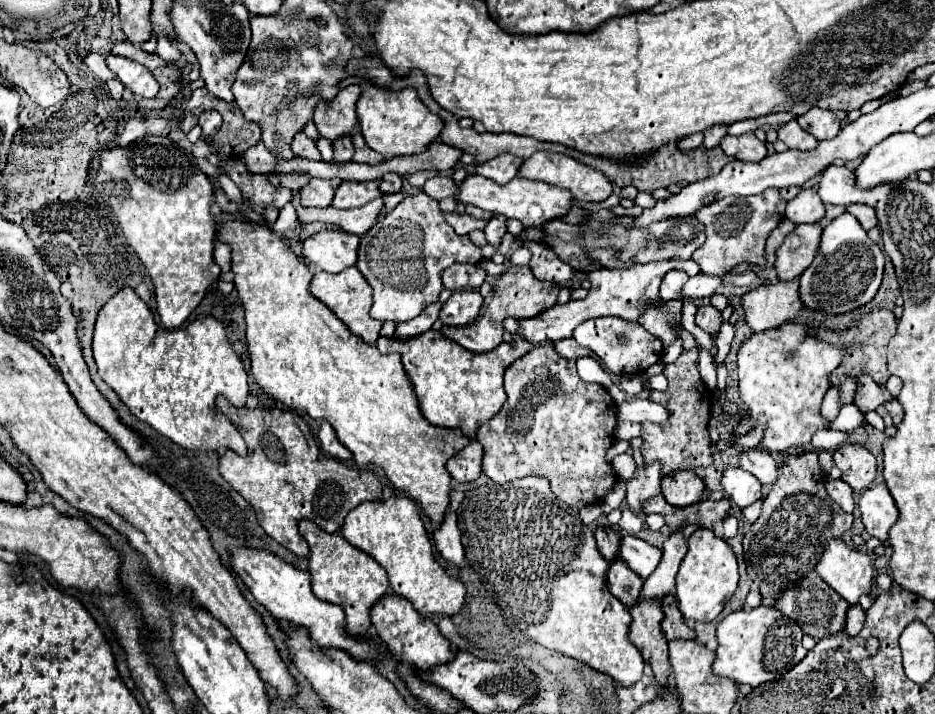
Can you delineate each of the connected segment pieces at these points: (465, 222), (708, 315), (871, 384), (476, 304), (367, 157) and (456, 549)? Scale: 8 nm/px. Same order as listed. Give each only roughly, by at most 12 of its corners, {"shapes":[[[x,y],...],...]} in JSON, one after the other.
{"shapes":[[[444,212],[444,218],[456,234],[483,231],[485,220],[474,220],[468,214]],[[712,304],[698,308],[696,324],[708,334],[718,334],[720,312]],[[870,376],[856,378],[854,404],[860,412],[876,410],[892,394]],[[478,290],[452,292],[440,310],[446,326],[474,322],[482,306]],[[360,132],[352,134],[354,162],[380,164],[382,154],[366,146]],[[446,510],[432,534],[434,546],[456,566],[464,566],[464,550],[456,514]]]}

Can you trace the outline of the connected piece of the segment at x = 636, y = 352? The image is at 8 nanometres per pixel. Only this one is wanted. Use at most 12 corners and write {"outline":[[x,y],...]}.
{"outline":[[586,320],[574,330],[614,374],[642,374],[664,346],[638,322]]}

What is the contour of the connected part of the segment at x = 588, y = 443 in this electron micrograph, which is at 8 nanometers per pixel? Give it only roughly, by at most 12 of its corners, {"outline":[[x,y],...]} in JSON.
{"outline":[[536,346],[476,434],[496,484],[546,476],[574,510],[616,484],[616,402]]}

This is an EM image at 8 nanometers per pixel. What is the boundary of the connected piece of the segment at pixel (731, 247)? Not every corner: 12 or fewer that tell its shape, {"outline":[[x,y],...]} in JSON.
{"outline":[[778,190],[698,210],[704,274],[742,262],[766,270],[764,246],[784,218]]}

